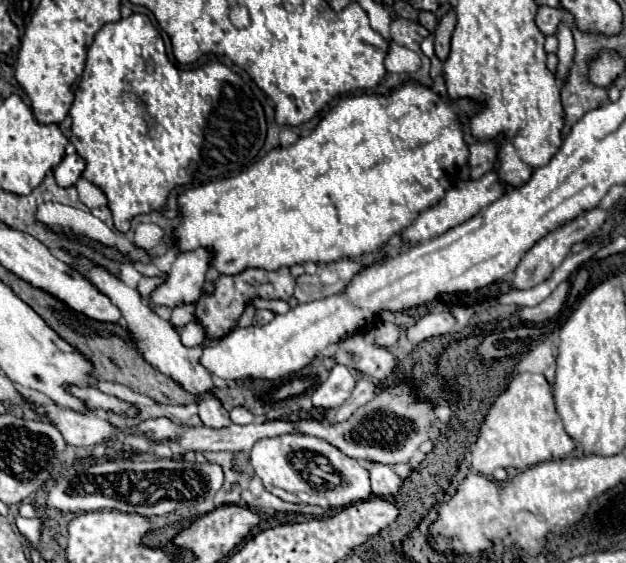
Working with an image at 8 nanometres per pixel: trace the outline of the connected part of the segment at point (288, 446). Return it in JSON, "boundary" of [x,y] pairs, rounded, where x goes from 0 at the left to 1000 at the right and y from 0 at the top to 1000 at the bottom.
{"boundary":[[[470,767],[415,780],[399,801],[399,826],[425,872],[460,893],[534,904],[594,879],[588,837],[575,826],[575,819],[550,808],[530,787],[498,773]]]}

